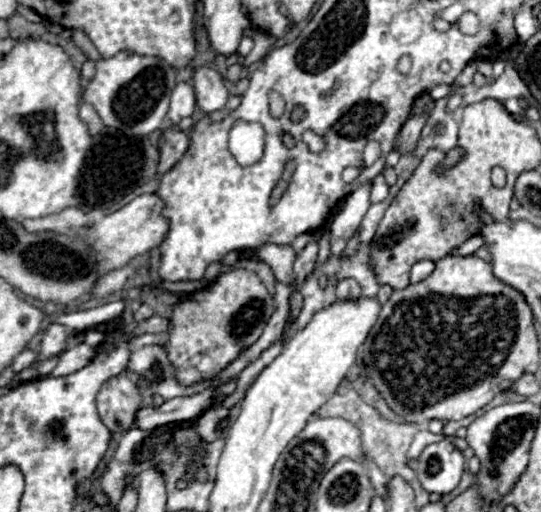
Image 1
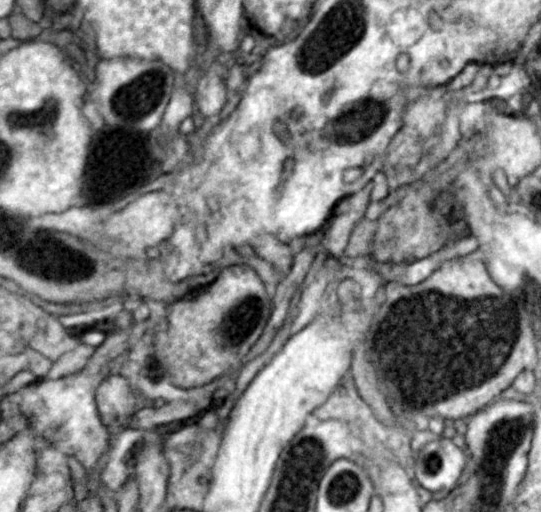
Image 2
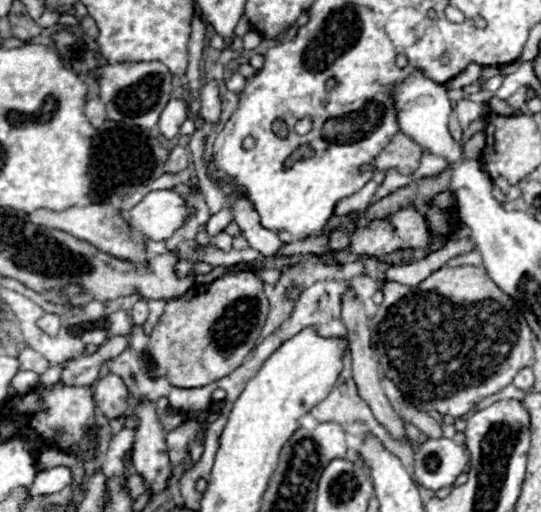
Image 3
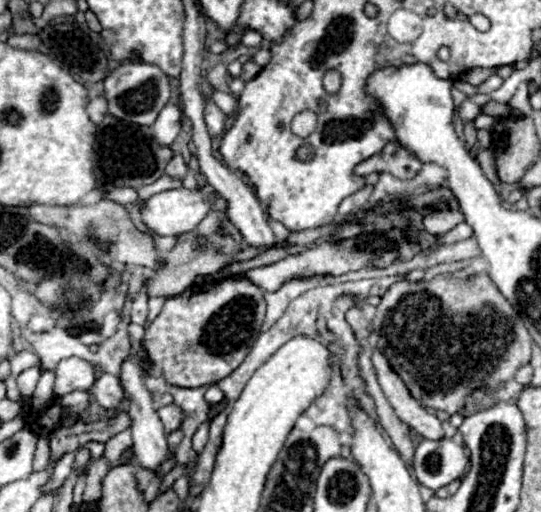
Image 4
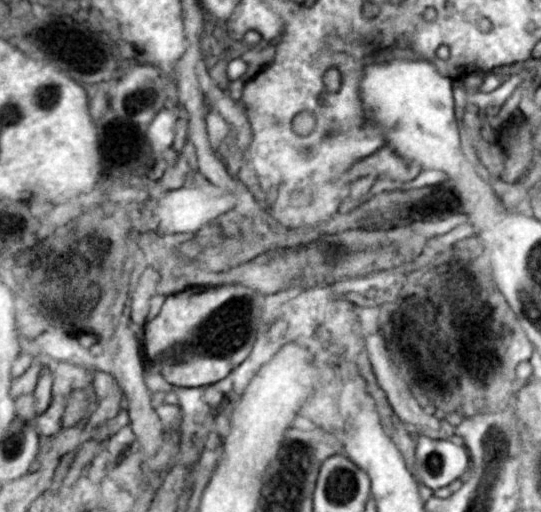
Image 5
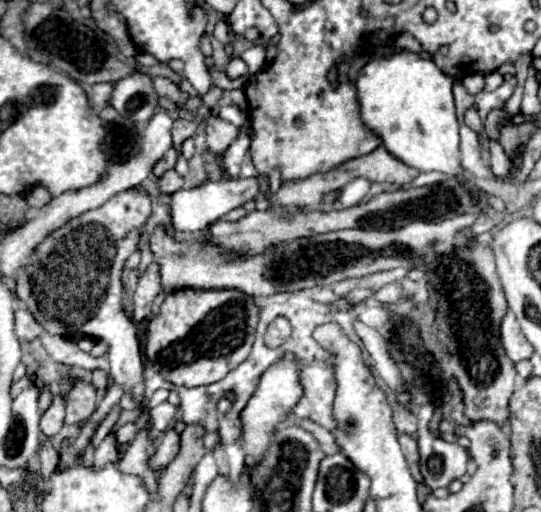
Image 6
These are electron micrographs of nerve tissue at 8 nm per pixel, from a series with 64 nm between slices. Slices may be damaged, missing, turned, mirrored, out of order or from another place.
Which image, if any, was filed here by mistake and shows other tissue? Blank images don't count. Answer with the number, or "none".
none

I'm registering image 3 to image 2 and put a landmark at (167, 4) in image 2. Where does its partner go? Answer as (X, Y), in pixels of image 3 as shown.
(167, 4)

